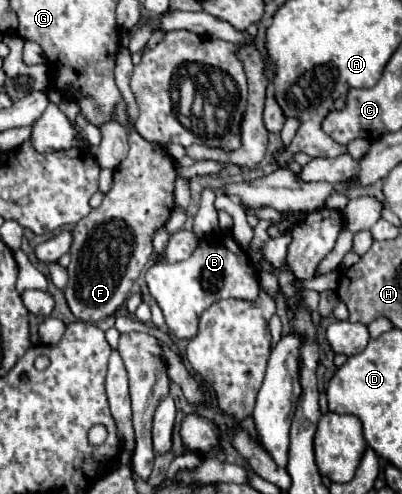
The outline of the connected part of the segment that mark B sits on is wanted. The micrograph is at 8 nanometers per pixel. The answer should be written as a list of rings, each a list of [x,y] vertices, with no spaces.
[[[219,232],[221,236],[213,236],[211,240],[203,240],[191,258],[175,264],[153,264],[145,282],[149,286],[151,296],[163,310],[169,332],[175,338],[191,340],[197,334],[201,314],[217,300],[223,298],[243,298],[253,300],[259,294],[259,276],[251,264],[247,252],[231,238],[229,232]]]

